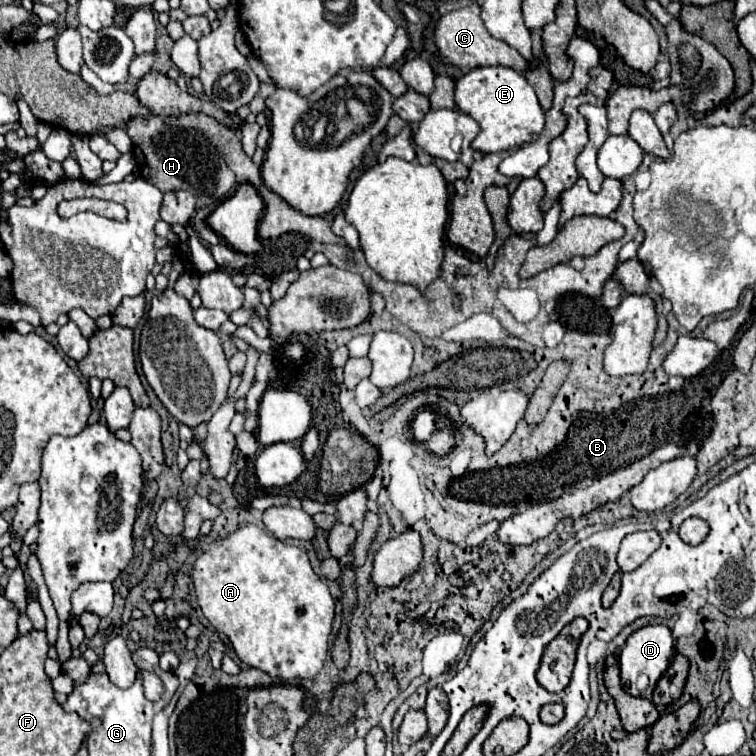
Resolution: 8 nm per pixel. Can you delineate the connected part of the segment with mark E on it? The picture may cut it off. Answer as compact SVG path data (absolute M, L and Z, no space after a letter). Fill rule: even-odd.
M487 66L467 72L455 84L455 104L461 112L479 122L479 134L471 142L471 148L483 154L503 152L525 142L533 142L545 126L545 114L537 102L535 90L527 84L523 74L505 66Z

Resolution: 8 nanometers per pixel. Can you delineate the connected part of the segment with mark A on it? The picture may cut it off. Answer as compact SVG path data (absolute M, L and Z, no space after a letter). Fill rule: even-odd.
M241 526L235 532L231 532L229 536L211 542L209 548L197 558L197 562L195 562L195 594L197 594L197 600L199 600L203 616L209 620L211 626L215 626L219 632L223 632L229 638L229 642L233 644L235 654L237 654L237 658L241 662L245 662L245 664L269 674L271 678L283 678L283 680L293 680L293 678L311 680L323 668L323 662L325 662L325 656L327 656L327 650L329 650L327 642L329 642L331 624L333 624L333 616L335 616L335 602L333 602L333 598L329 594L327 584L313 572L305 550L301 550L299 546L287 544L283 540L277 540L273 534L269 534L267 530L263 530L259 526Z

